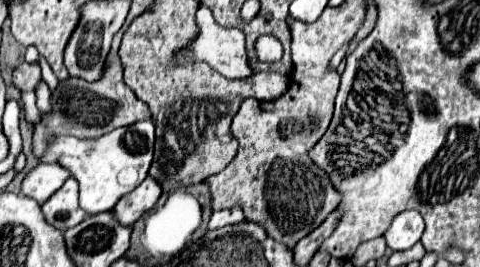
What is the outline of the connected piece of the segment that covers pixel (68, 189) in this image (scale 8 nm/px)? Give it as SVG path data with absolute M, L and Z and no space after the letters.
M67 179L65 185L55 195L51 195L49 201L41 209L43 209L45 219L61 231L75 227L87 217L85 211L81 211L77 203L77 181L75 179Z

